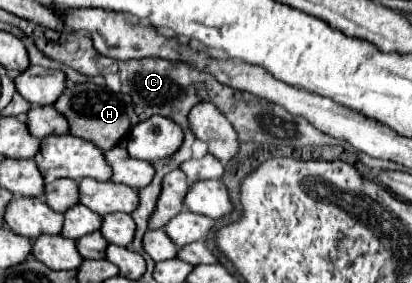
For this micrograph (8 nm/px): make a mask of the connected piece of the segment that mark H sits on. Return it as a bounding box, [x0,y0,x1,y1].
[55,83,141,151]

